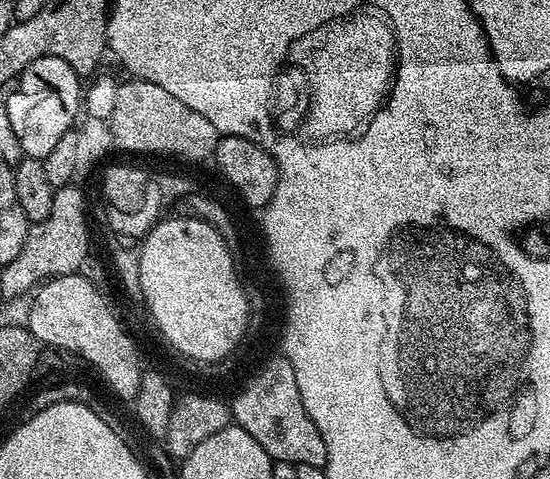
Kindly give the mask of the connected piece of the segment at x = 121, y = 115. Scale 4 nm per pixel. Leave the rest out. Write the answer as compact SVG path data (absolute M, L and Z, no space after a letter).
M133 76L119 81L116 88L116 105L108 119L108 132L117 136L120 151L148 156L153 150L175 150L188 154L190 158L202 156L209 159L219 140L219 132L200 112L188 108L176 96L171 96L160 84L152 84L143 78Z

